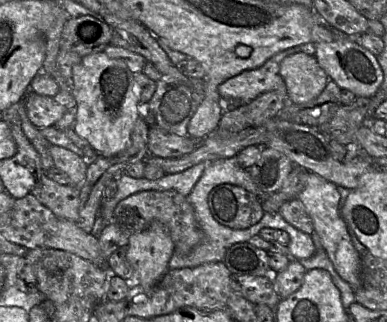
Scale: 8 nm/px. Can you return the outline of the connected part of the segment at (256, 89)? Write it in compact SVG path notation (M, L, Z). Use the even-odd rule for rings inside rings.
M313 43L288 48L272 56L259 68L243 71L221 83L218 93L225 104L225 110L235 104L248 103L270 91L286 95L285 82L279 72L282 60L312 48L315 48Z

